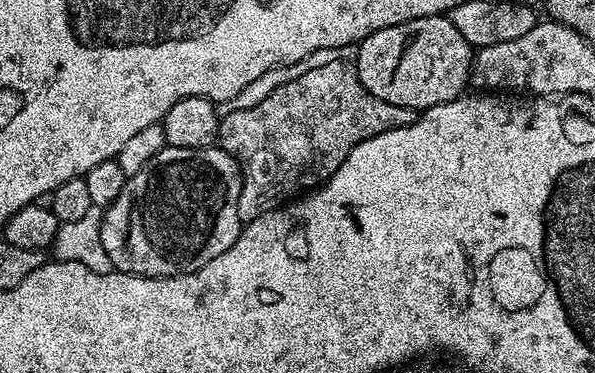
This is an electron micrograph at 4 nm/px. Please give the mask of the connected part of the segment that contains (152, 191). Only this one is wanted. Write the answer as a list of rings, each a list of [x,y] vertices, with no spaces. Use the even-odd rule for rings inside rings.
[[[165,145],[137,175],[130,175],[125,178],[122,193],[118,193],[115,201],[103,208],[102,247],[106,249],[106,257],[110,257],[115,270],[123,271],[126,275],[145,275],[151,279],[165,279],[171,275],[188,275],[191,271],[202,269],[202,265],[214,261],[214,257],[226,253],[226,249],[230,249],[230,245],[234,245],[234,241],[238,241],[242,230],[242,220],[238,209],[241,182],[240,165],[231,150],[219,145],[210,147],[169,147]]]

